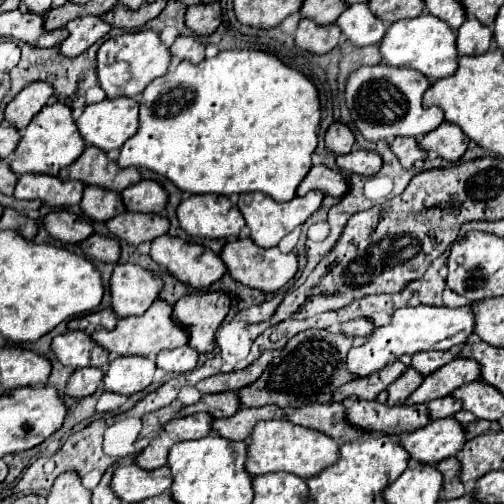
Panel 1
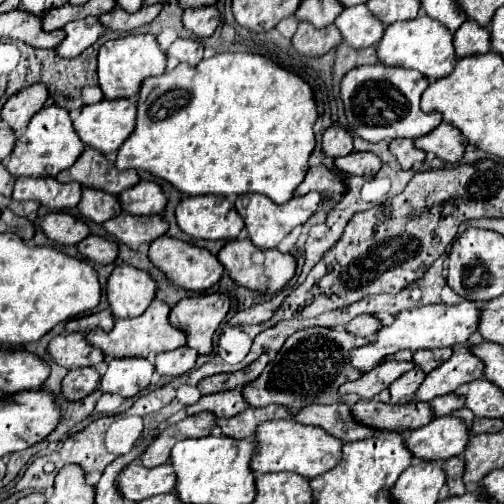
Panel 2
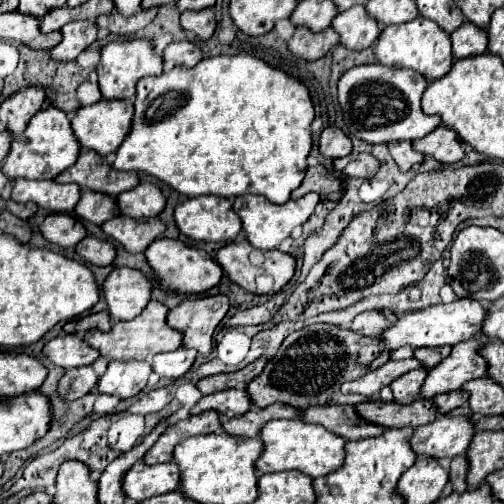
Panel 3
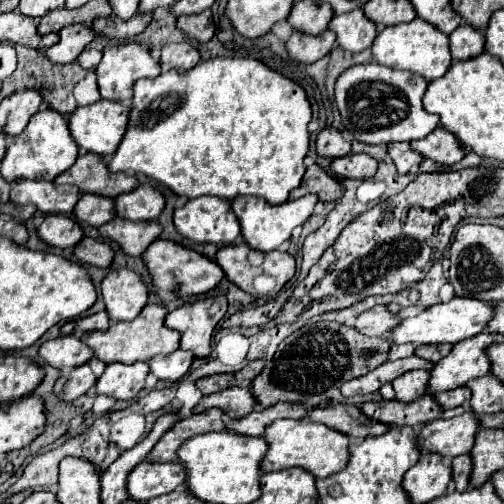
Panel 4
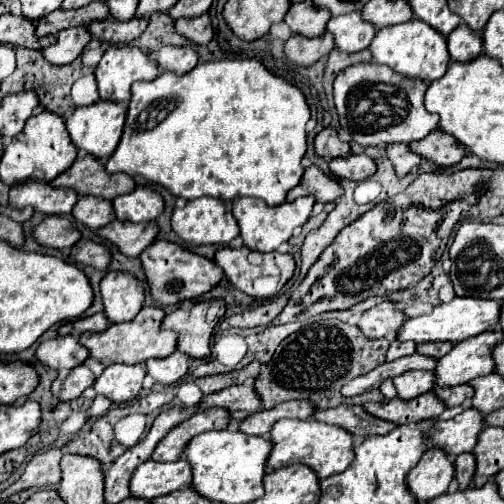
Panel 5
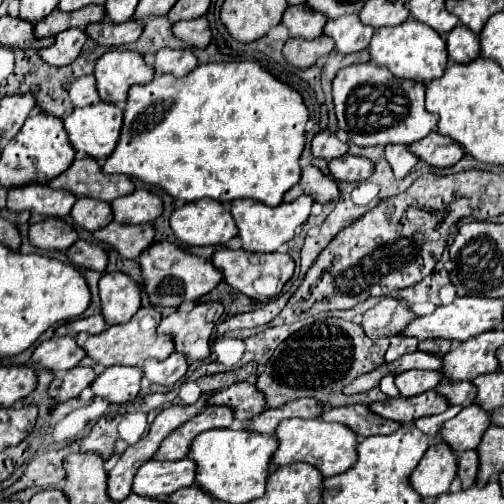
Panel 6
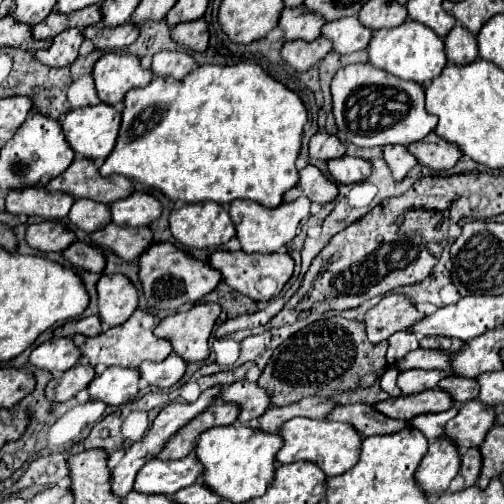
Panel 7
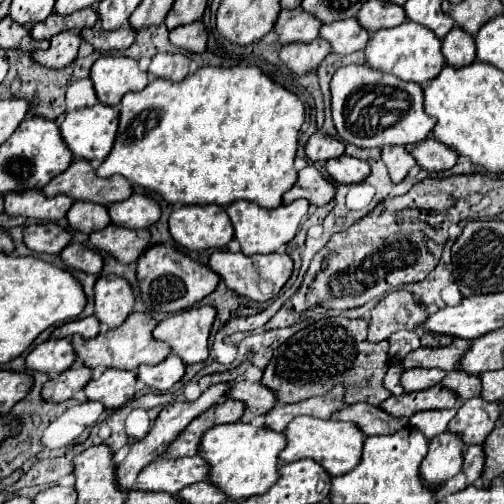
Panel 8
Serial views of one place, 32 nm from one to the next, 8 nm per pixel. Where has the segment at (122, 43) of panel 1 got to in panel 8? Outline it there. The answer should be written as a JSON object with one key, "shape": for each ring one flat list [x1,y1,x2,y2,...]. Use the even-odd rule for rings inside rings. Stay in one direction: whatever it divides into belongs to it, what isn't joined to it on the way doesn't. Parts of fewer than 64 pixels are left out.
{"shape":[[100,56,90,70,90,78,98,100,112,108,120,104,124,94,138,92,148,84,148,74,126,56]]}

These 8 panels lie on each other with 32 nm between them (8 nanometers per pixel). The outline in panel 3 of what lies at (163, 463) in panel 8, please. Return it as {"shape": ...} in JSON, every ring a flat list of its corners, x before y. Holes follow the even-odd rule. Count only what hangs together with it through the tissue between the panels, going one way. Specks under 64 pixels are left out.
{"shape":[[140,460,124,476,124,492,134,502,144,502,152,496,172,492,178,486,180,486,180,472,172,462,148,466]]}

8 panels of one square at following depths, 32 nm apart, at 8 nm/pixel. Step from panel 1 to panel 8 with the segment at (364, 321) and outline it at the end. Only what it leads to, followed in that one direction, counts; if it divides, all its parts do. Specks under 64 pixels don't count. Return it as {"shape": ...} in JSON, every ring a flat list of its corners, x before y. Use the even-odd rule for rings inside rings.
{"shape":[[394,290,372,308,368,340,380,342,388,340,394,332,416,330,426,318,428,312,420,306,420,302,416,302,412,292]]}

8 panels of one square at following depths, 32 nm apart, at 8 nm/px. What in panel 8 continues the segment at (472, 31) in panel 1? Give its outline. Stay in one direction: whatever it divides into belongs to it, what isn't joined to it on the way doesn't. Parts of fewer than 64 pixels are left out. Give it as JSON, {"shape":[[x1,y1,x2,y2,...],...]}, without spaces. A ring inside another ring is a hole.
{"shape":[[454,26,442,40,442,54,448,66,462,68,476,60,476,46,468,32]]}

